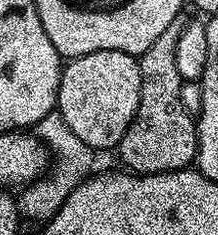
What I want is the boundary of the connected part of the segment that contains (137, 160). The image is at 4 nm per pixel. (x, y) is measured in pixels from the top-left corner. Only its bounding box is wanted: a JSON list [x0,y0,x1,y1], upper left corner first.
[115,16,197,176]

